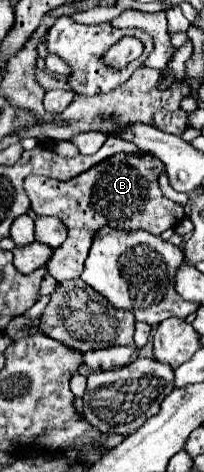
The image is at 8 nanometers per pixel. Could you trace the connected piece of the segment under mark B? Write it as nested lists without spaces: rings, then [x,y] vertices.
[[[116,153],[70,181],[56,181],[36,175],[26,177],[24,189],[32,201],[32,209],[36,211],[36,215],[54,215],[68,227],[68,239],[58,249],[54,249],[54,255],[46,265],[50,269],[50,275],[58,283],[78,279],[94,241],[94,233],[100,227],[108,225],[126,231],[142,229],[152,235],[160,235],[162,231],[174,229],[178,223],[182,223],[182,205],[166,199],[160,191],[158,177],[162,171],[162,161],[150,153]]]

